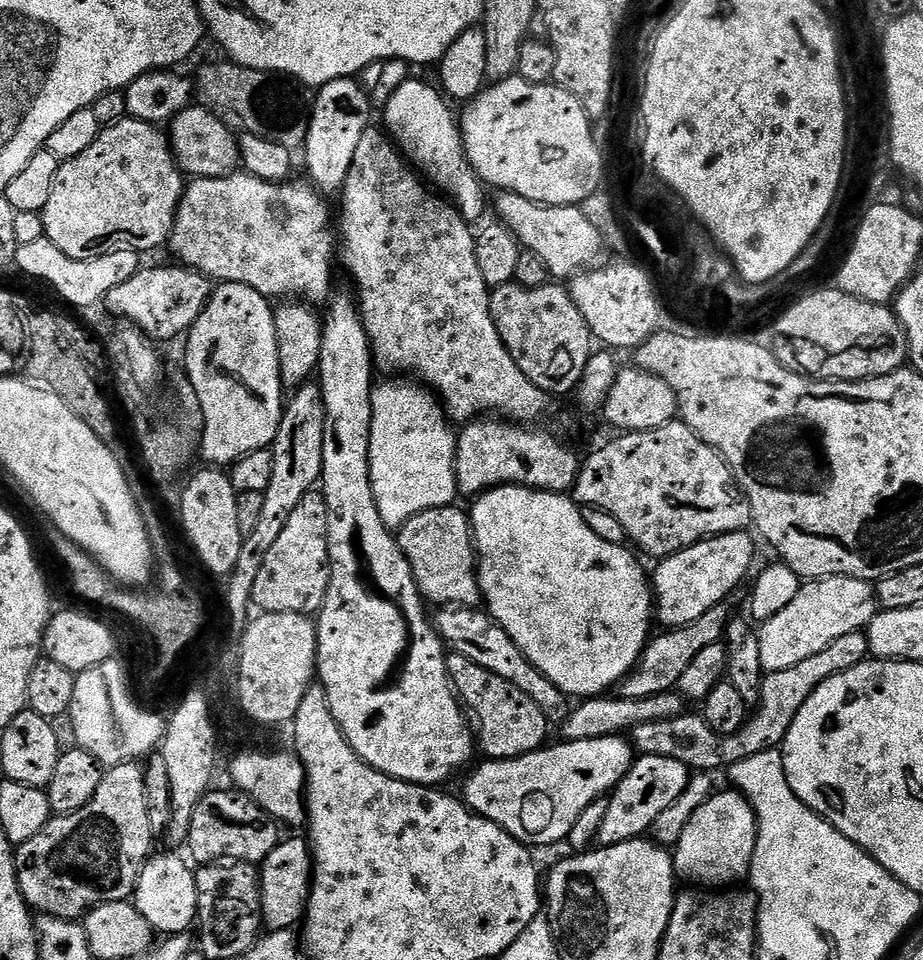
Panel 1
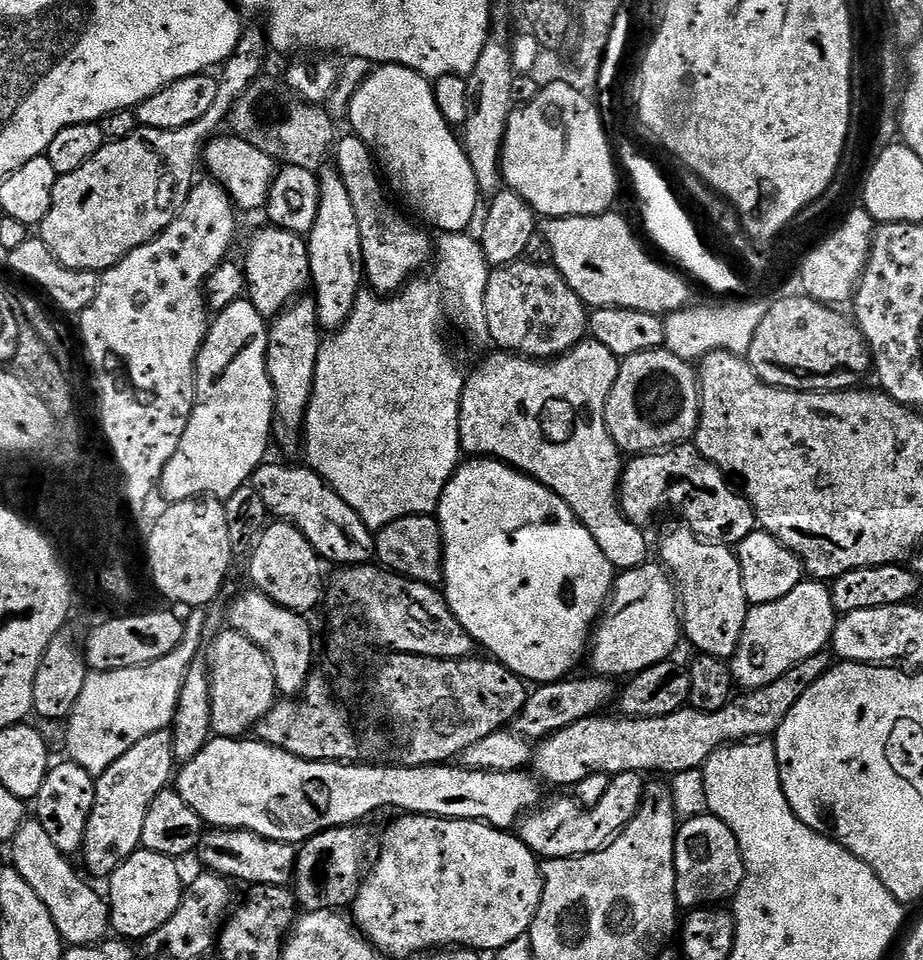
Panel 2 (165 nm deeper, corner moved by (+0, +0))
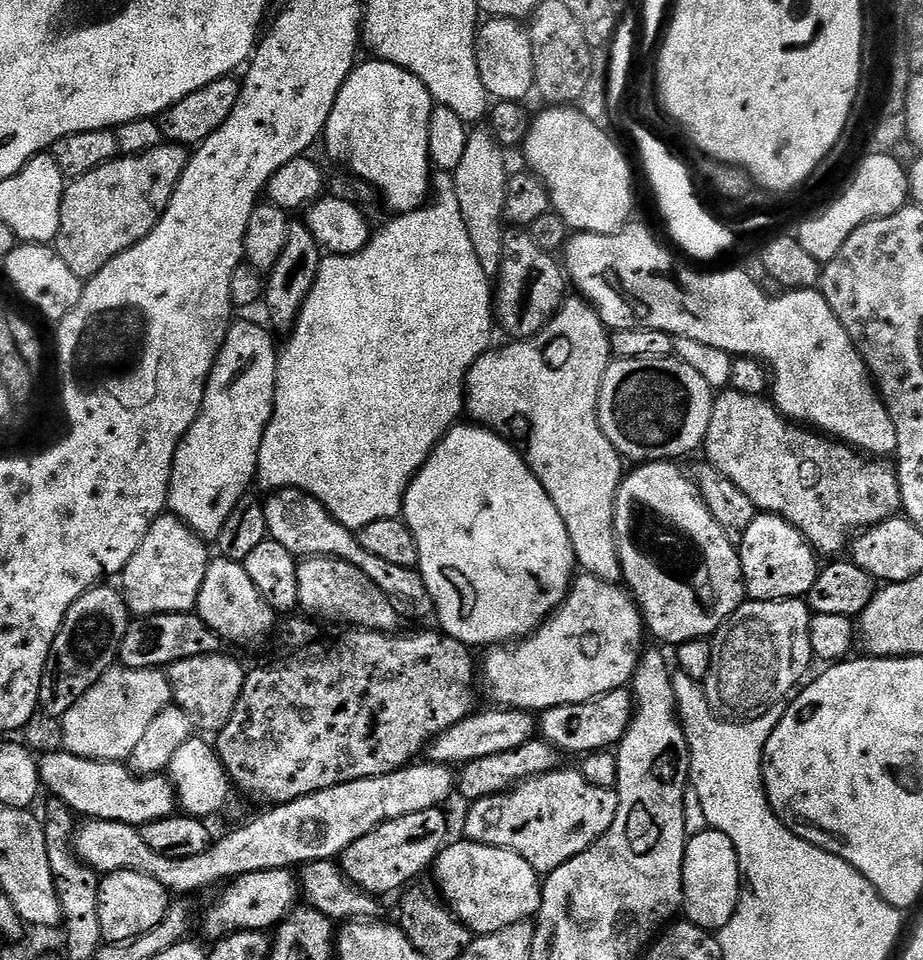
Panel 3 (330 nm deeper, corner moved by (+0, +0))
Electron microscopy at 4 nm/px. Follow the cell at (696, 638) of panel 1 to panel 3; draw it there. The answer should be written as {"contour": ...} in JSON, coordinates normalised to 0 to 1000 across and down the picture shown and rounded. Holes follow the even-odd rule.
{"contour":[[[537,735],[534,742],[512,741],[501,752],[488,756],[479,765],[475,765],[462,780],[462,788],[469,796],[502,798],[514,794],[514,790],[531,790],[531,785],[548,785],[548,781],[557,781],[583,763],[583,750],[575,741],[566,738],[547,738]]]}

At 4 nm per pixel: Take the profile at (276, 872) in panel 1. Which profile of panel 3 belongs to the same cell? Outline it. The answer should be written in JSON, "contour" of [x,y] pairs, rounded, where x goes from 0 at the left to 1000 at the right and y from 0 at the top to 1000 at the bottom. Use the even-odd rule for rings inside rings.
{"contour":[[[480,841],[467,842],[466,844],[453,844],[453,848],[440,848],[436,852],[427,852],[423,856],[414,856],[401,869],[388,873],[366,893],[368,905],[376,910],[377,916],[382,921],[387,921],[393,929],[399,929],[402,933],[417,935],[424,929],[432,930],[441,926],[447,920],[450,913],[455,913],[459,907],[467,905],[479,884],[485,882],[488,872],[485,872],[485,854],[481,851]]]}

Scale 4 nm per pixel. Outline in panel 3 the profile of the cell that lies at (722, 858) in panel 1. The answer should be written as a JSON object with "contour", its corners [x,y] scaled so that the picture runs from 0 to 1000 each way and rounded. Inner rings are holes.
{"contour":[[[768,865],[755,871],[745,871],[741,880],[741,940],[739,950],[744,961],[754,963],[772,973],[795,956],[795,948],[802,939],[804,914],[800,890],[795,885],[795,877],[787,873],[787,869]]]}

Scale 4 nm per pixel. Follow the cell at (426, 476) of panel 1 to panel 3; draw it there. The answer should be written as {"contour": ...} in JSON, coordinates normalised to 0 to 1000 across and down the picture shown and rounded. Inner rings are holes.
{"contour":[[[485,181],[473,183],[473,188],[472,184],[470,188],[471,195],[473,192],[481,197],[473,204],[471,201],[458,217],[447,217],[444,221],[426,224],[421,233],[408,236],[404,241],[403,249],[391,263],[378,267],[355,265],[348,270],[340,302],[336,302],[329,322],[325,324],[325,330],[321,332],[315,346],[311,347],[309,354],[312,355],[306,358],[301,367],[297,427],[288,444],[284,465],[280,469],[277,500],[284,507],[290,508],[289,510],[322,508],[345,519],[345,523],[353,527],[360,539],[371,544],[371,548],[382,552],[401,548],[401,544],[410,544],[414,540],[428,542],[437,534],[438,516],[444,502],[453,494],[455,486],[463,481],[465,473],[472,468],[472,463],[499,436],[504,428],[503,399],[507,386],[514,381],[514,377],[518,377],[523,367],[530,366],[534,357],[534,297],[522,281],[518,265],[514,263],[514,255],[509,252],[509,244],[505,244],[505,231],[501,231],[501,219],[496,215],[491,184]]]}

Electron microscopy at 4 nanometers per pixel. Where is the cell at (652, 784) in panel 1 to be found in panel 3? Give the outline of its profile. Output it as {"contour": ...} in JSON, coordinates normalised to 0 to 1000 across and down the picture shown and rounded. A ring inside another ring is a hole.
{"contour":[[[608,798],[601,804],[593,804],[570,813],[567,817],[542,825],[538,829],[528,829],[510,834],[507,851],[503,854],[502,874],[512,875],[515,879],[525,879],[536,883],[547,883],[574,898],[582,910],[599,908],[618,894],[631,890],[665,856],[670,848],[670,827],[662,820],[650,820],[635,813],[628,802],[619,804],[614,798]]]}

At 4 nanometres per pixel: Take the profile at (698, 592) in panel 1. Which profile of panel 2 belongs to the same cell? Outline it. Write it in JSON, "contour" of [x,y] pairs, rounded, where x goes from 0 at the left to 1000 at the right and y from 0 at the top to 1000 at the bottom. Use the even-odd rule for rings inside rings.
{"contour":[[[711,585],[675,593],[666,601],[663,619],[659,622],[659,628],[644,654],[644,666],[639,671],[640,699],[645,703],[660,706],[684,706],[690,700],[725,686],[736,667],[739,667],[739,642],[735,636],[735,617],[730,611],[729,601]]]}

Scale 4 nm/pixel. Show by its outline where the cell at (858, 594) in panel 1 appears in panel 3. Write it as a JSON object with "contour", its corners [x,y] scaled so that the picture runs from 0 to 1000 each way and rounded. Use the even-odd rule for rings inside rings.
{"contour":[[[867,623],[810,625],[803,629],[769,667],[771,693],[761,711],[772,742],[785,750],[805,752],[821,748],[844,729],[854,729],[882,691],[880,643],[874,628]]]}

